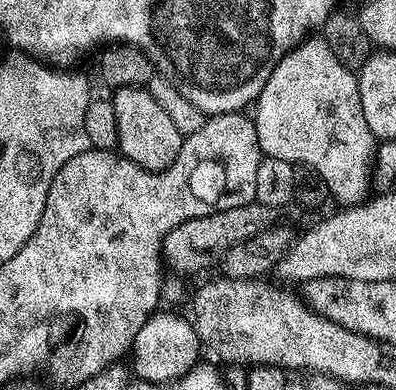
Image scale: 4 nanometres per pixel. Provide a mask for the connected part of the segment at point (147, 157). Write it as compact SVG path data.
M120 86L113 91L116 108L116 129L120 131L118 150L123 158L132 160L145 170L167 170L182 147L183 135L176 123L156 104L156 96L146 86Z

